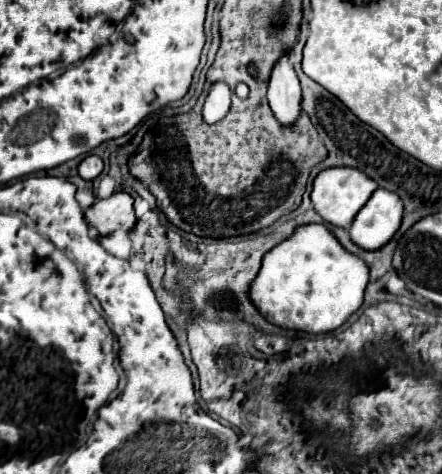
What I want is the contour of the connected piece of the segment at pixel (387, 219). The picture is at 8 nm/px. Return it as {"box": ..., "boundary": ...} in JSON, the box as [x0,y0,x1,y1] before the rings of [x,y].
{"box":[348,188,402,252],"boundary":[[[378,188],[362,208],[362,212],[358,212],[358,216],[354,218],[348,234],[358,248],[376,252],[394,238],[400,224],[402,200],[398,200],[398,196],[394,196],[392,192],[382,192],[382,188]]]}

